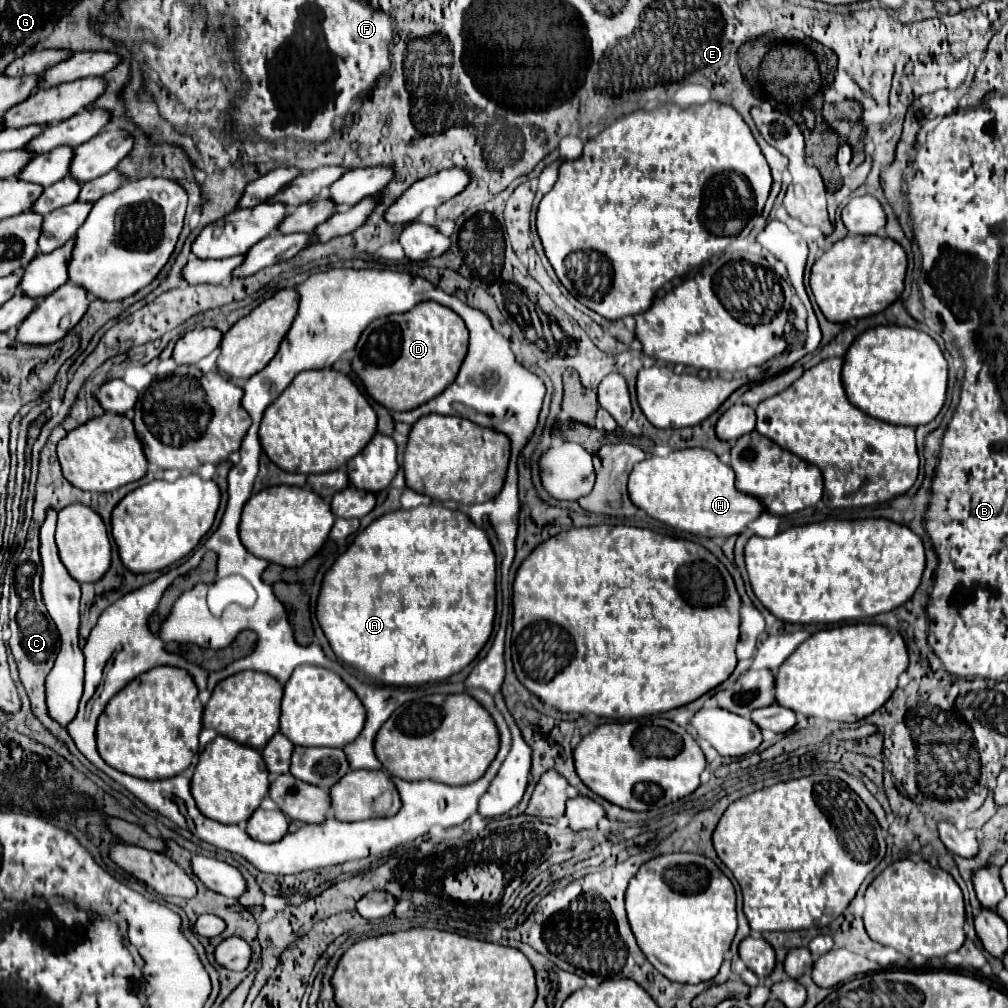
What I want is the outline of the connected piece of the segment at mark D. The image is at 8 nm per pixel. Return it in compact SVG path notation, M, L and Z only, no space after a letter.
M418 302L404 314L368 324L356 344L352 370L378 404L388 410L412 410L436 398L454 382L466 352L468 330L462 318L442 304Z

